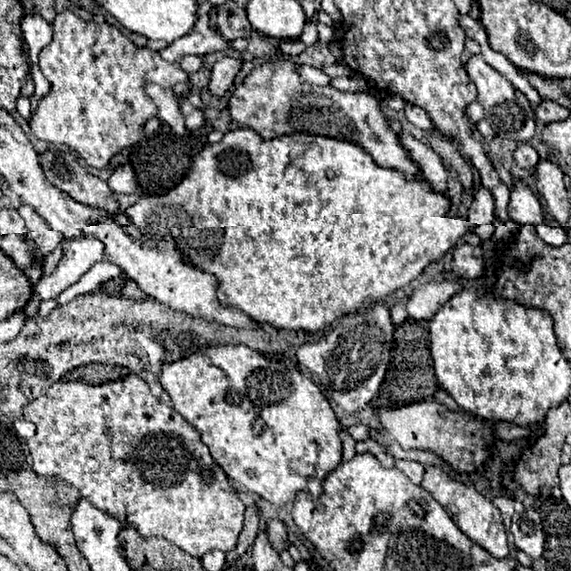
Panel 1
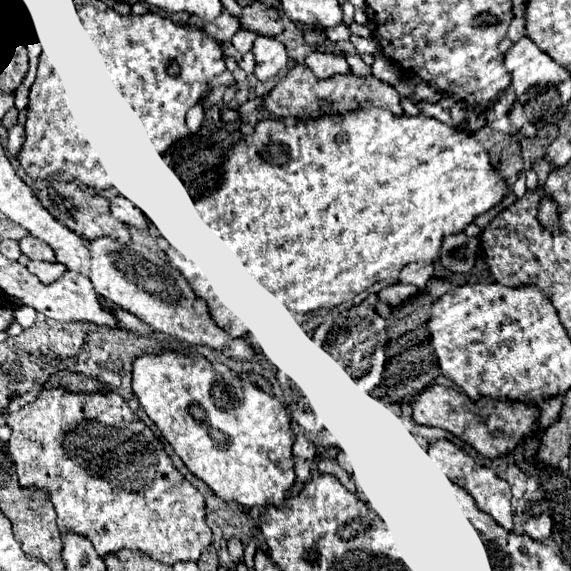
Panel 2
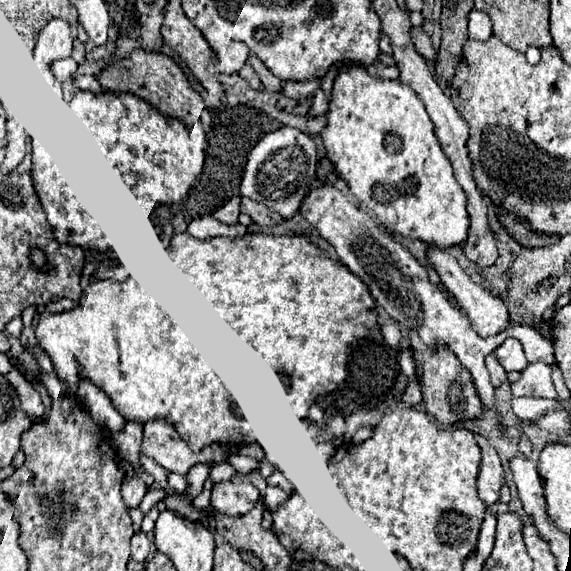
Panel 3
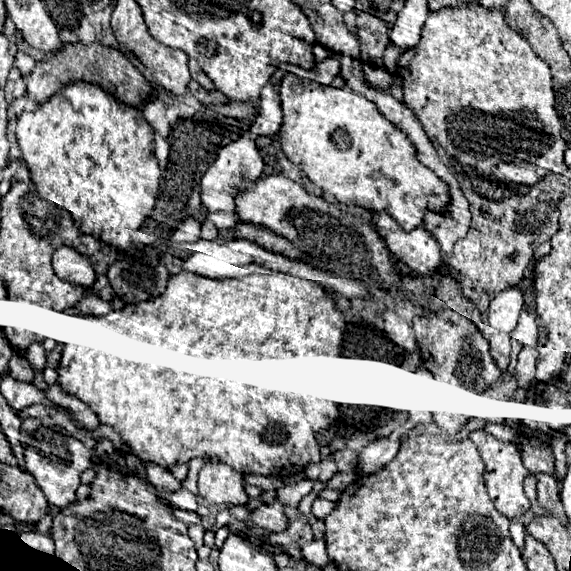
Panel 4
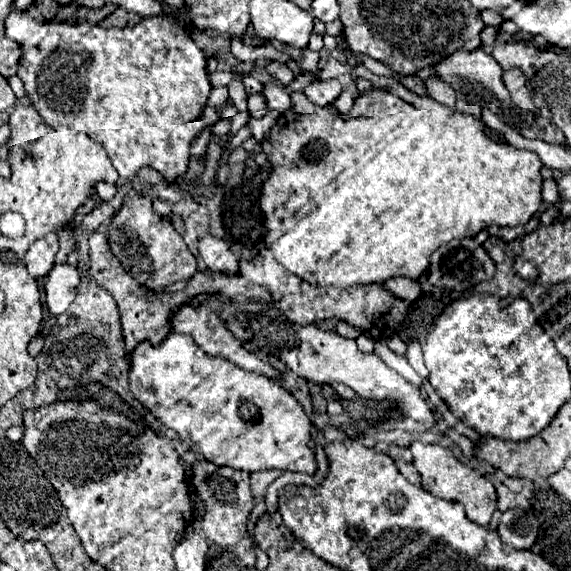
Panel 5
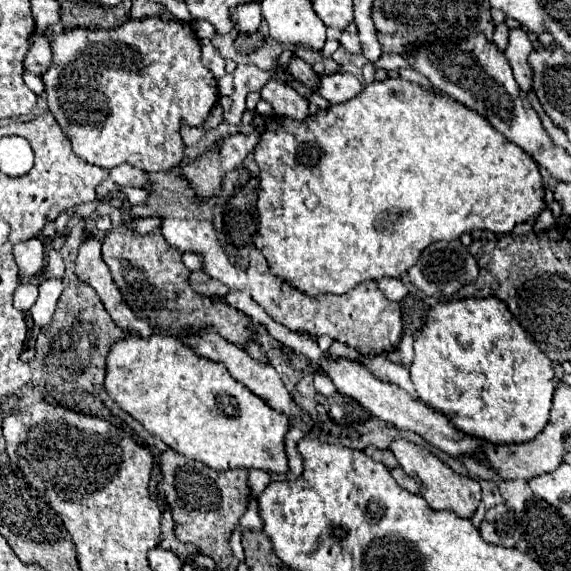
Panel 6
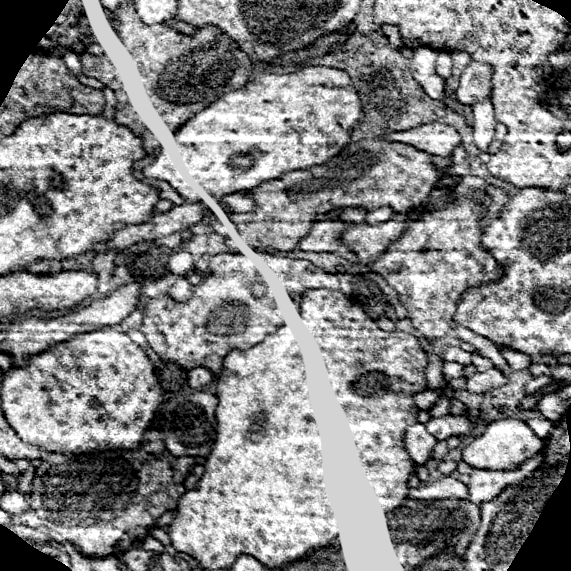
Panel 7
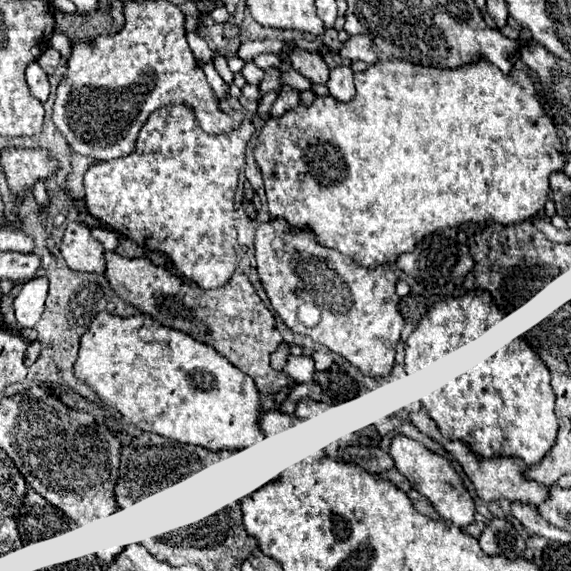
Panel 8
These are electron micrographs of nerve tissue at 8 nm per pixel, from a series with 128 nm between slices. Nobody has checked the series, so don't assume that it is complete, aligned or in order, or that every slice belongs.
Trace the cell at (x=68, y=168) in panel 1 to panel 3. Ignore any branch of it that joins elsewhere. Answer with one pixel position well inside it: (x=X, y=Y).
(x=445, y=389)

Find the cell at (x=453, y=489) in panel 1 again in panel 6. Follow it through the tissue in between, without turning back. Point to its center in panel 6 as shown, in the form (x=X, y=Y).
(x=444, y=490)

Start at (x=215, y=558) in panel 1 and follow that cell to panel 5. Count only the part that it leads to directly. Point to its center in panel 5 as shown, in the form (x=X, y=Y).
(x=190, y=554)

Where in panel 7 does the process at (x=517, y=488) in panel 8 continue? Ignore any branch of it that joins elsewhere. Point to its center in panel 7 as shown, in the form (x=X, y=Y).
(x=25, y=338)

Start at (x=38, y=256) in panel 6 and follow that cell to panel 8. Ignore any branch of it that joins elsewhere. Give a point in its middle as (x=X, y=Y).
(x=2, y=265)

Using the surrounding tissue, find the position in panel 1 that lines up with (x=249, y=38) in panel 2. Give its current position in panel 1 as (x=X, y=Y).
(x=216, y=50)

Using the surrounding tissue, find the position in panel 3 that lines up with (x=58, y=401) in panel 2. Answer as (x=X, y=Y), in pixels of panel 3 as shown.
(x=547, y=223)

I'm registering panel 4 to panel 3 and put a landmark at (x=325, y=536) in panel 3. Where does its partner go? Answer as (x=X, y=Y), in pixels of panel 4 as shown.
(x=381, y=552)

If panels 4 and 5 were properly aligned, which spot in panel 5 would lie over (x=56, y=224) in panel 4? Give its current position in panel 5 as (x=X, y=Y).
(x=552, y=306)

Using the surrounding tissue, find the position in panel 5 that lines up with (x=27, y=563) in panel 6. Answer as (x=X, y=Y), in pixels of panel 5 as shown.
(x=42, y=561)

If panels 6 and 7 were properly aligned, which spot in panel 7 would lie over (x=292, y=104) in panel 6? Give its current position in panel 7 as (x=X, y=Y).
(x=435, y=397)

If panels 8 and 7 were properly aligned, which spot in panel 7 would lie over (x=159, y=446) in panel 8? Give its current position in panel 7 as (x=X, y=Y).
(x=229, y=79)

